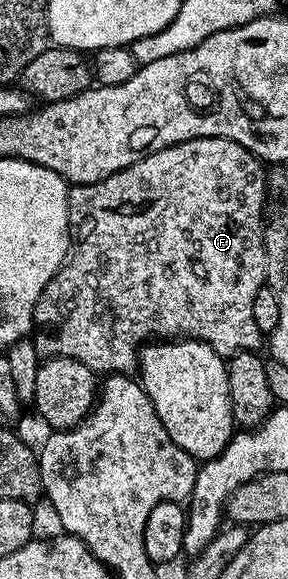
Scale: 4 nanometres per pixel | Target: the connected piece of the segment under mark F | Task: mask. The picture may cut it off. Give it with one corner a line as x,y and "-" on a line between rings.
198,137
197,139
182,141
176,145
165,147
161,151
157,151
153,155
149,155
145,159
141,159
137,163
133,163
129,167
117,171
113,175
109,175
103,181
97,182
96,185
71,185
67,190
67,227
69,230
69,241
73,248
70,250
69,256
64,261
63,266
53,275
53,279
49,279
45,291
41,291
41,299
37,299
35,324
33,326
33,340
36,351
44,358
68,357
69,359
77,359
81,363
85,363
85,367
89,367
97,375
110,375
113,373
131,375
138,370
139,355
143,346
148,344
152,339
190,339
192,341
204,341
205,344
213,347
213,351
217,351
219,356
224,359
230,358
233,353
258,350
260,348
258,345
259,340
261,340
261,334
257,323
253,319
253,299
257,299
257,291
264,288
267,279
267,256
265,255
265,247
263,246
263,230
265,228
263,200
267,197
267,189
269,190
269,177
265,172
264,162
254,157
245,147
241,147
241,143
230,141
229,139
221,139
220,137

